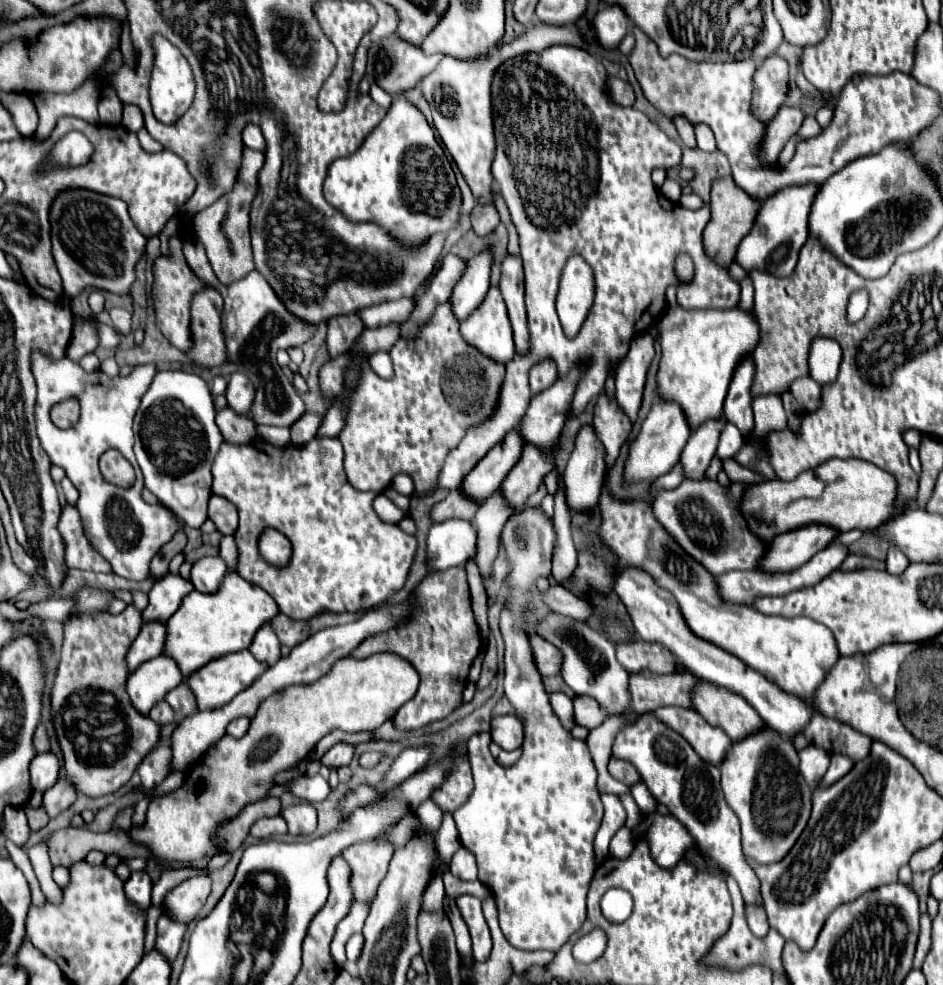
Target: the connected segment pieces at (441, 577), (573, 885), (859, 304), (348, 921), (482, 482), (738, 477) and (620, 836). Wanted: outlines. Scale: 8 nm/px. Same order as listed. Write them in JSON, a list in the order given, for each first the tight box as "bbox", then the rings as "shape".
[{"bbox":[352,567,482,731],"shape":[[[450,567],[446,571],[430,573],[418,585],[412,601],[418,601],[418,605],[422,605],[422,617],[418,617],[414,625],[406,625],[406,629],[390,629],[390,633],[380,633],[380,637],[370,637],[352,653],[352,657],[358,659],[364,659],[376,651],[396,653],[412,663],[412,667],[418,671],[418,693],[394,717],[394,727],[402,731],[418,729],[432,721],[444,719],[458,705],[462,705],[462,691],[470,665],[482,647],[482,637],[478,633],[478,625],[470,607],[464,567]]]},{"bbox":[454,509,602,951],"shape":[[[526,509],[514,513],[504,525],[502,543],[508,553],[510,577],[514,585],[514,603],[510,609],[504,609],[500,619],[502,637],[506,641],[506,677],[504,693],[514,703],[516,713],[526,713],[526,741],[522,757],[510,765],[502,767],[490,752],[492,742],[490,732],[476,733],[468,745],[468,759],[474,775],[474,791],[468,801],[454,811],[454,821],[460,833],[460,841],[470,849],[478,863],[478,879],[492,891],[498,913],[500,929],[504,937],[522,951],[558,951],[572,933],[576,933],[586,919],[586,893],[596,871],[594,859],[594,837],[602,823],[602,801],[596,789],[596,767],[592,763],[586,741],[576,741],[566,737],[566,729],[560,725],[560,719],[554,715],[548,693],[542,685],[540,673],[534,669],[534,659],[530,657],[528,635],[522,631],[526,619],[520,615],[522,605],[532,597],[532,589],[538,577],[548,577],[552,567],[552,547],[556,533],[552,521],[548,521],[540,509]]]},{"bbox":[847,289,869,323],"shape":[[[865,289],[854,292],[848,302],[847,319],[850,323],[860,320],[866,313],[869,305],[868,293]]]},{"bbox":[332,901,370,963],"shape":[[[354,901],[350,913],[338,923],[334,941],[332,941],[332,955],[338,963],[346,963],[346,953],[344,953],[344,945],[350,939],[350,935],[360,933],[364,927],[364,921],[368,917],[370,911],[370,903],[362,903],[362,901]]]},{"bbox":[462,429,524,501],"shape":[[[512,429],[510,433],[506,433],[506,437],[498,445],[494,445],[494,449],[490,449],[486,457],[466,475],[462,489],[466,489],[466,493],[470,493],[470,497],[474,497],[476,501],[490,497],[490,493],[502,485],[508,471],[518,463],[522,447],[524,439],[520,431]]]},{"bbox":[724,459,768,483],"shape":[[[734,459],[724,461],[724,471],[728,473],[730,481],[742,481],[742,483],[764,483],[764,481],[768,481],[764,475],[746,469],[744,465],[740,465],[740,463],[734,461]]]},{"bbox":[608,827,634,859],"shape":[[[622,827],[622,829],[612,837],[608,853],[610,853],[610,857],[614,857],[614,859],[626,859],[632,849],[634,849],[632,833],[630,833],[626,827]]]}]

